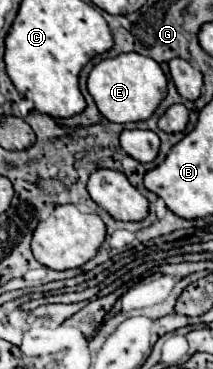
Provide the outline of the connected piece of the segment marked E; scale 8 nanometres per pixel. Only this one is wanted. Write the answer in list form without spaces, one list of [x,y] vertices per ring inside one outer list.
[[[120,54],[92,68],[88,74],[88,92],[102,116],[110,122],[140,122],[148,120],[166,96],[166,76],[152,58],[142,54]]]

